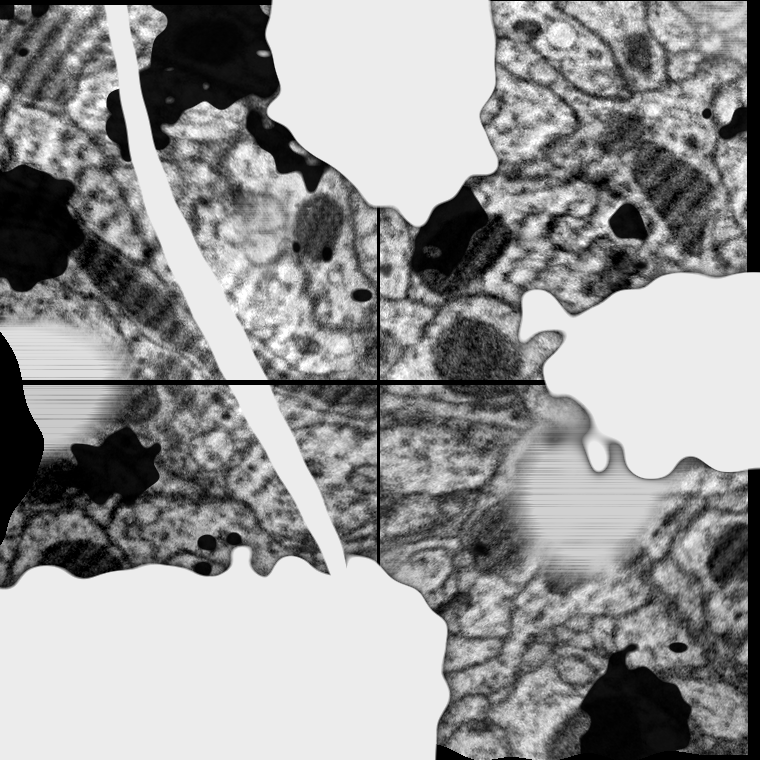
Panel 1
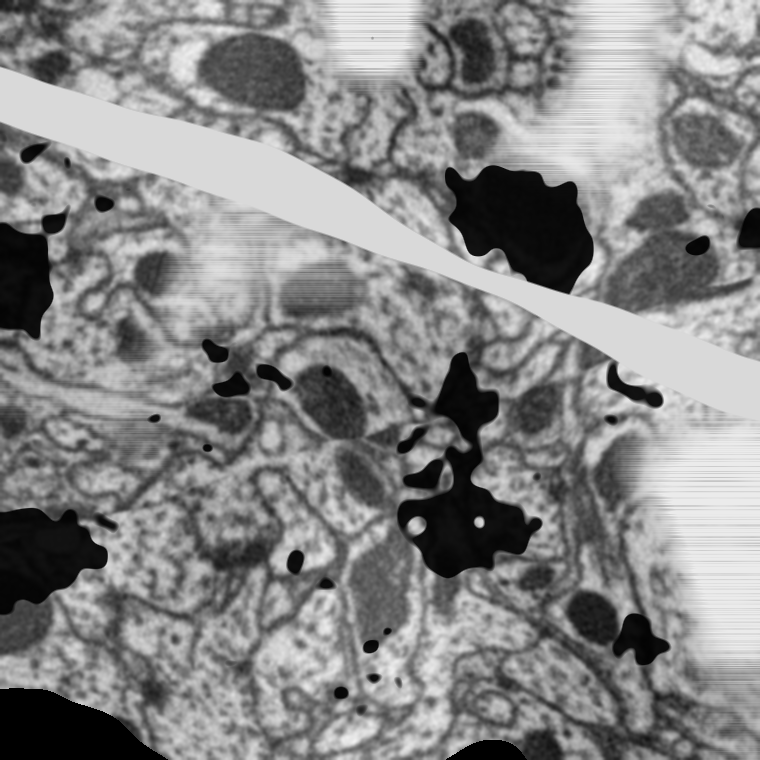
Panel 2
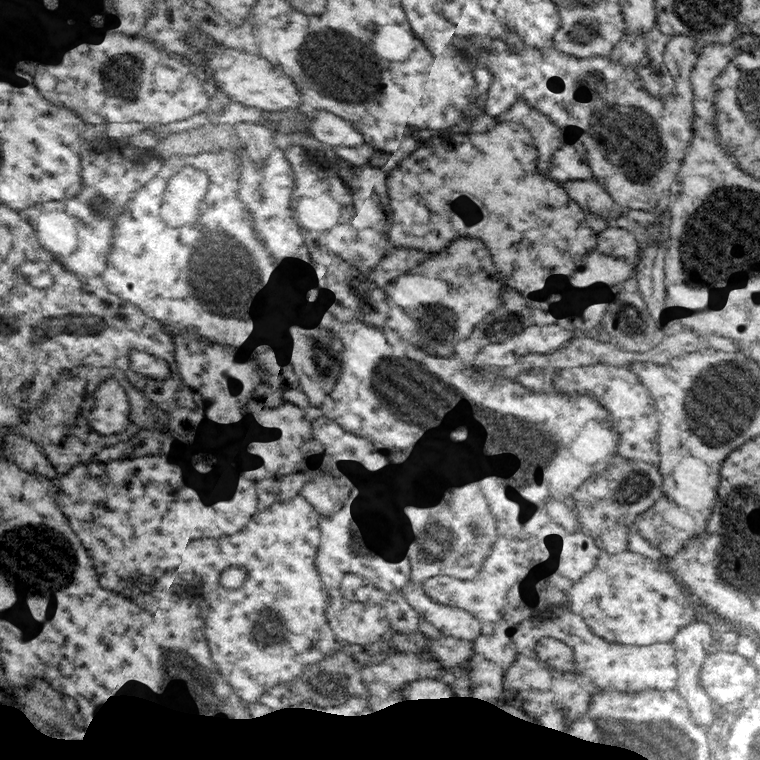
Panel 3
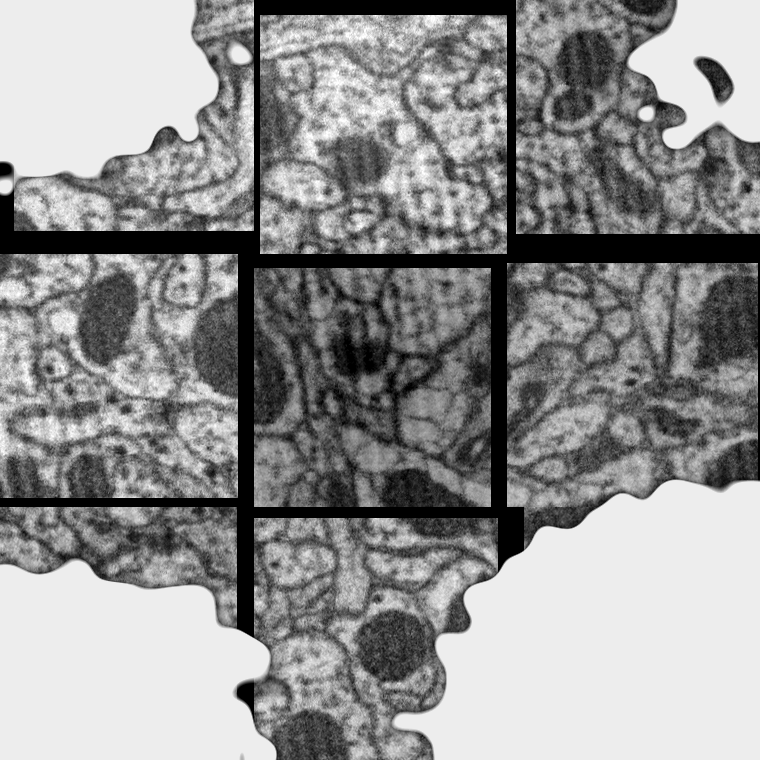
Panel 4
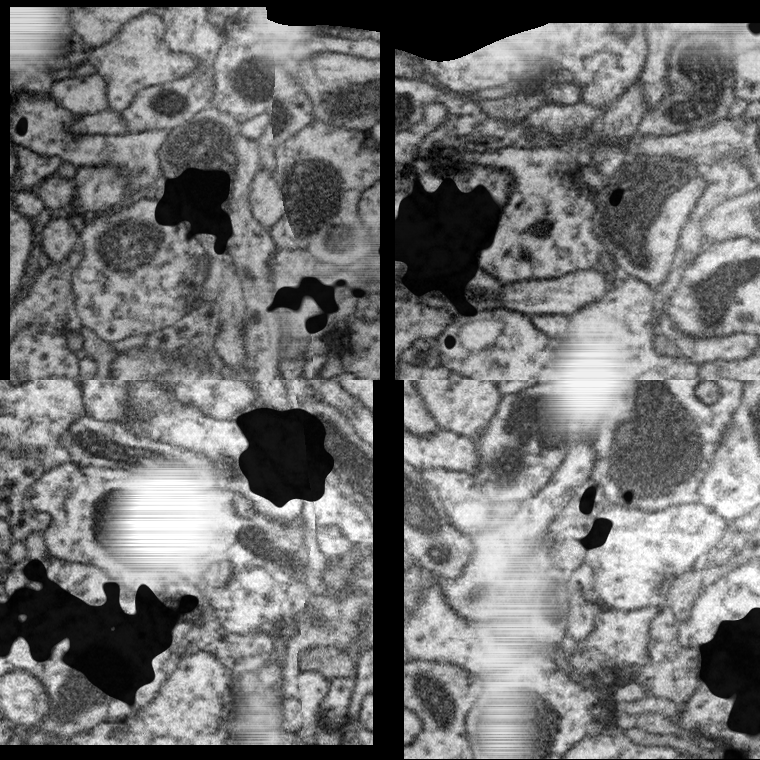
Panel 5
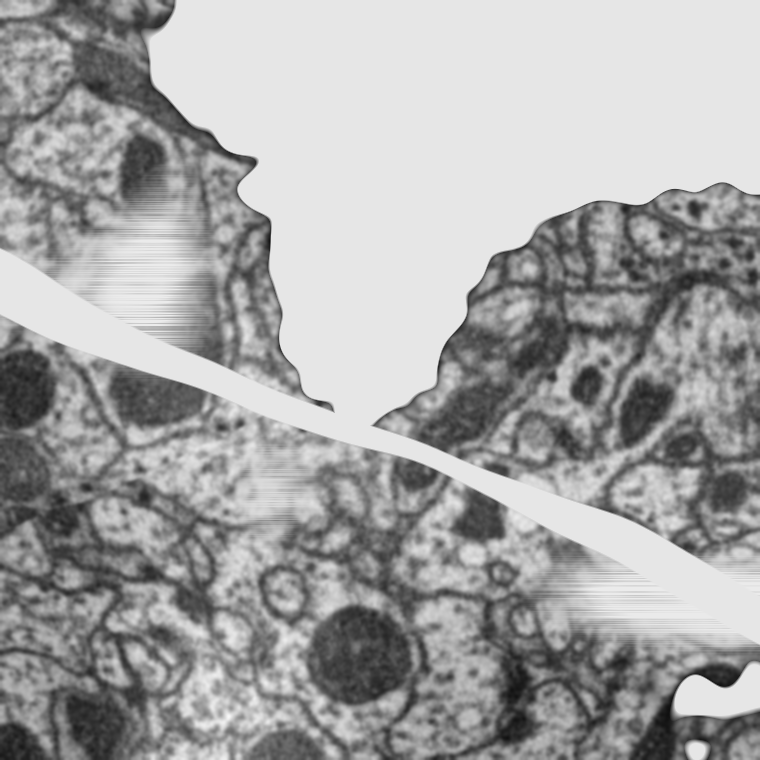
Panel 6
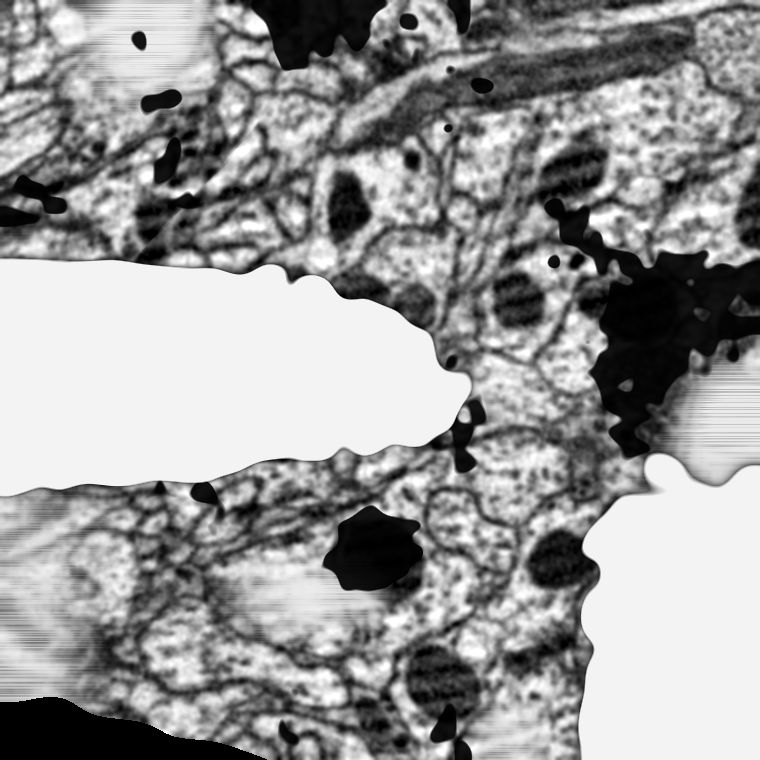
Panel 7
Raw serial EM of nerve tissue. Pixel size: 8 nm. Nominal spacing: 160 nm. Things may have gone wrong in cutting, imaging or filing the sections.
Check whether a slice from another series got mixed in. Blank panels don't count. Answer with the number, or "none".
none

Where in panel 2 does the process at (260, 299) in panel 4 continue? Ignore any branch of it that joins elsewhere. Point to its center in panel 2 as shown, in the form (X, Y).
(122, 349)

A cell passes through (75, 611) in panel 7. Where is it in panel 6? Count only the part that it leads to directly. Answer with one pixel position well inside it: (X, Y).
(611, 638)

